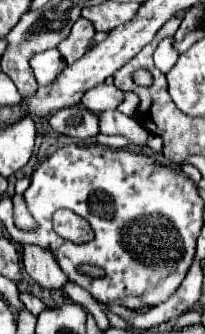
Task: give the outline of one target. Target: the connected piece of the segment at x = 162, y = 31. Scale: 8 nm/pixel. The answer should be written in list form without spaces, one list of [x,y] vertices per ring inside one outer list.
[[[173,16],[171,20],[167,20],[167,22],[159,28],[159,32],[157,32],[157,36],[155,36],[155,42],[153,42],[153,44],[159,44],[165,36],[173,36],[173,34],[177,32],[179,24],[181,24],[181,16]]]

